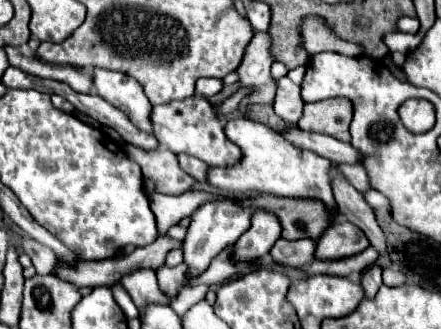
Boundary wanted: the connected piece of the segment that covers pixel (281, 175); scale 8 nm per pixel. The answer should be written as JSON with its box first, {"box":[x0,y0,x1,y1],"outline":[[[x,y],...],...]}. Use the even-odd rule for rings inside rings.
{"box":[207,118,335,208],"outline":[[[231,118],[225,126],[225,134],[229,136],[231,142],[235,142],[243,158],[225,168],[209,168],[207,170],[207,182],[211,186],[223,188],[223,190],[233,190],[233,192],[267,192],[267,194],[277,194],[277,196],[315,196],[323,202],[327,202],[329,208],[335,208],[331,184],[329,184],[329,170],[331,162],[323,156],[317,156],[311,150],[297,148],[291,144],[283,132],[273,130],[267,124],[261,124],[257,120],[249,118]]]}

